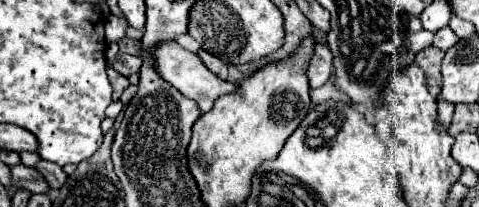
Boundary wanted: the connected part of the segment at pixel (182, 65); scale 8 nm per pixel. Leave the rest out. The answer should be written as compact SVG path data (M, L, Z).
M159 42L153 50L151 50L151 58L155 64L157 74L161 74L161 78L169 84L173 84L185 98L191 98L199 104L199 112L205 114L211 110L213 102L229 92L235 92L237 84L233 82L225 82L219 76L215 76L213 72L207 70L207 66L201 62L201 58L189 50L185 50L183 46L179 46L177 42Z

